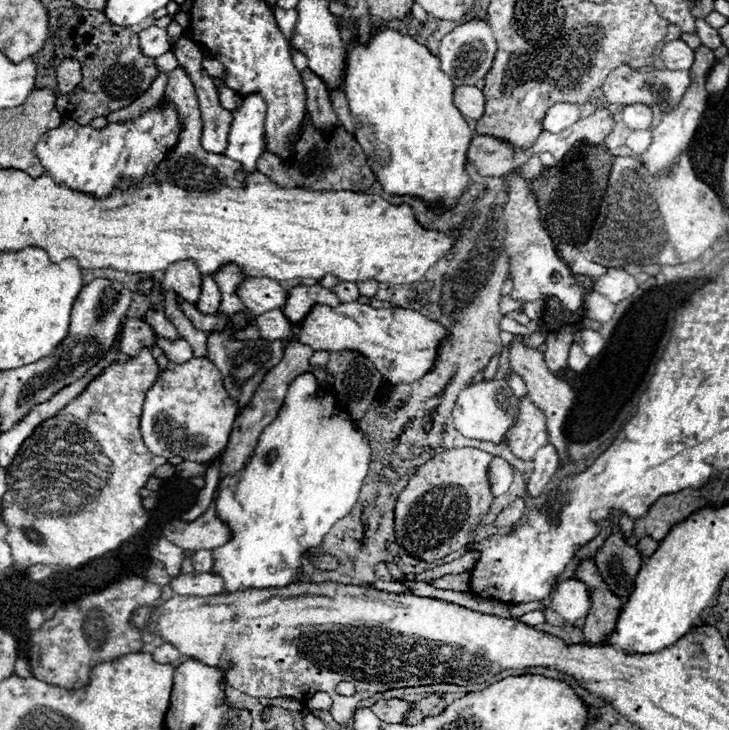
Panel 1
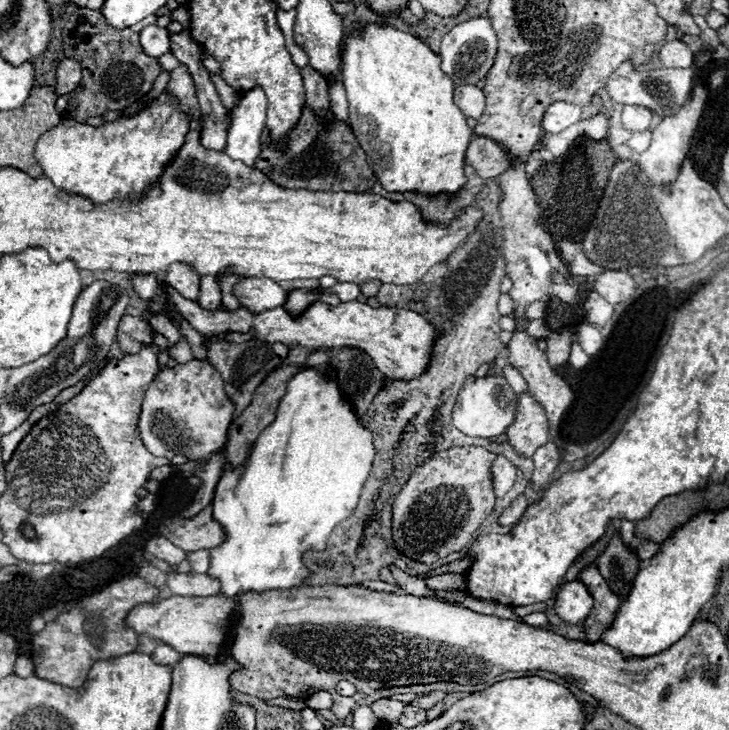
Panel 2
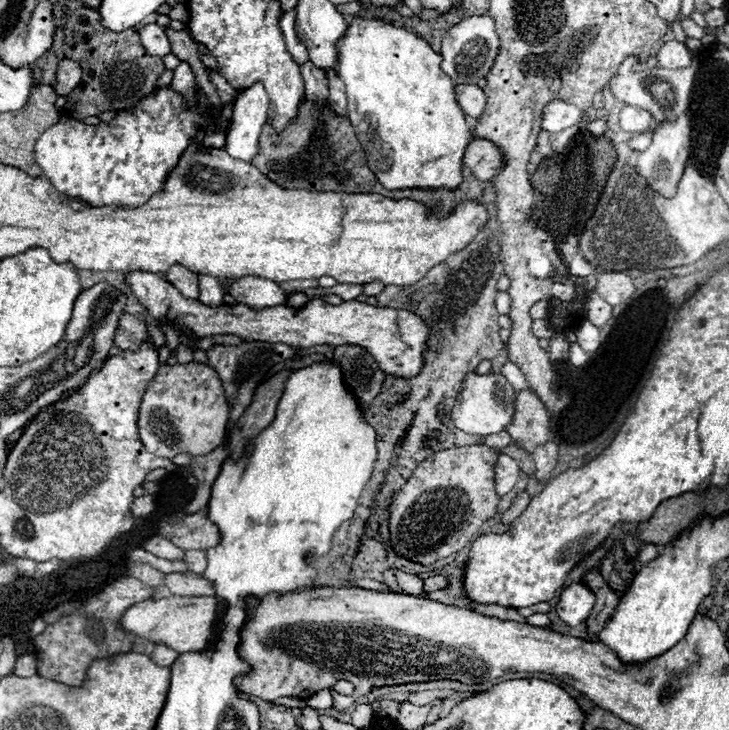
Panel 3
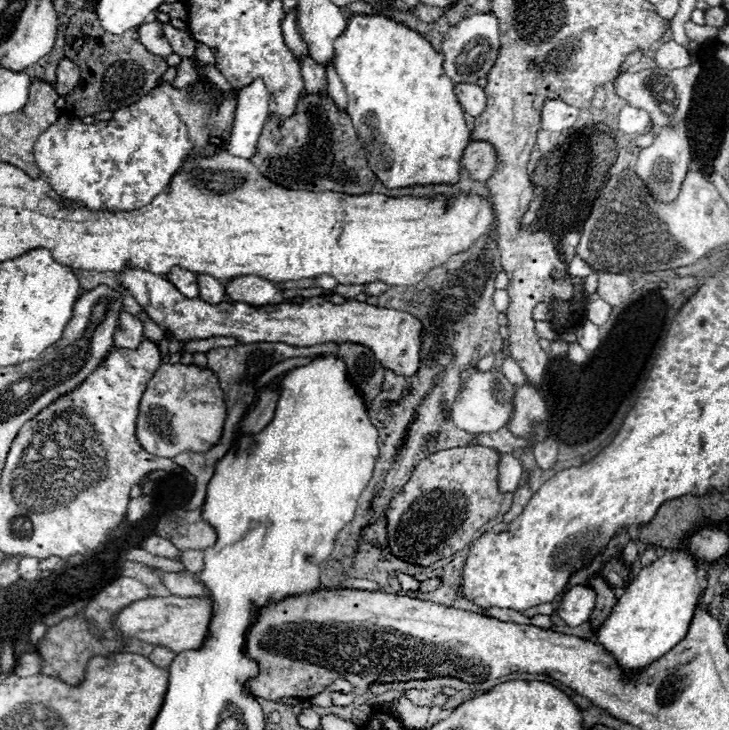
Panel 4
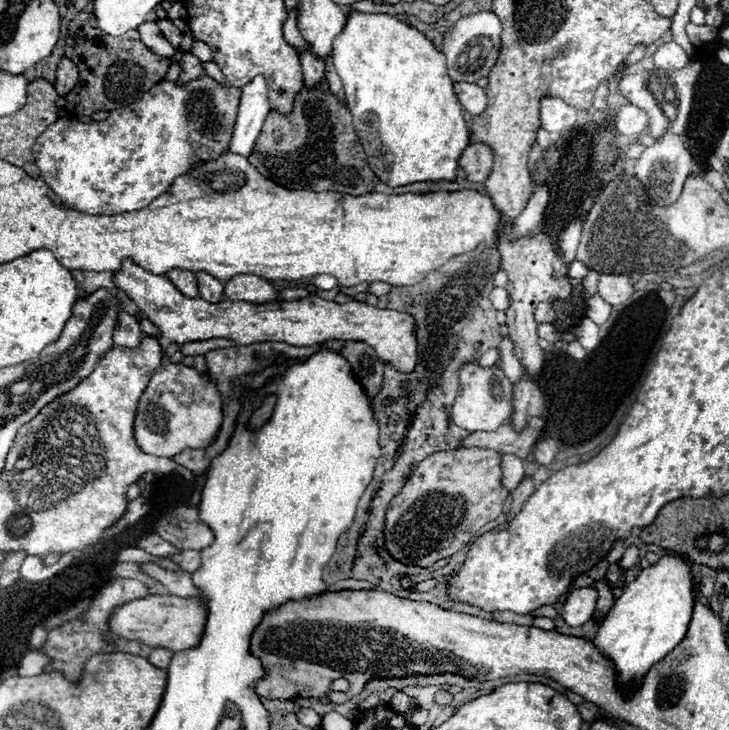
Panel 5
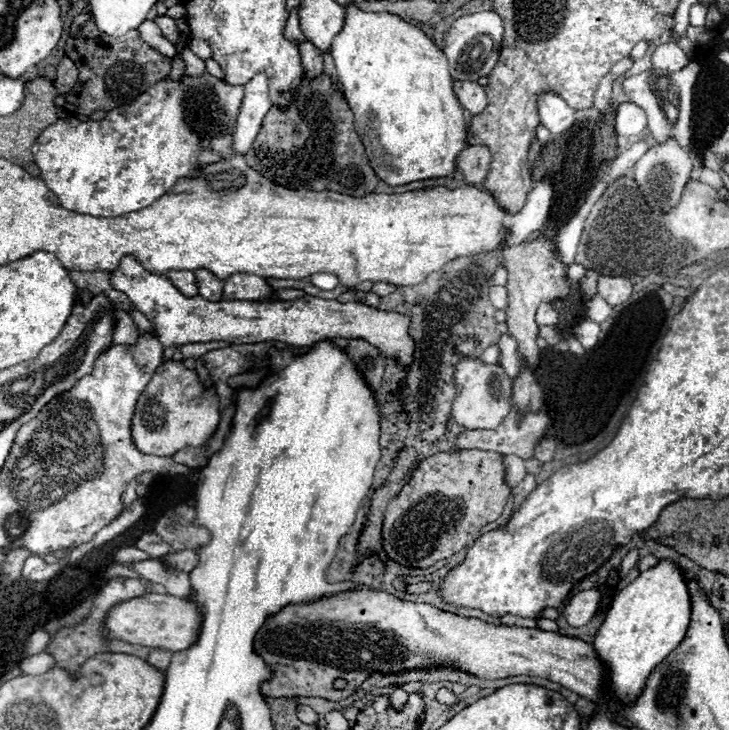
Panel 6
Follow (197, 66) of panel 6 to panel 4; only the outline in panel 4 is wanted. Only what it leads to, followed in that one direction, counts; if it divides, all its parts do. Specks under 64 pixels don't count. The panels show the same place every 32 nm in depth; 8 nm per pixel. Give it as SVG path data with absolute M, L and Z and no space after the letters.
M182 58L182 62L178 64L178 76L172 84L178 88L186 88L190 82L196 82L196 80L198 80L198 68L196 68L194 60Z

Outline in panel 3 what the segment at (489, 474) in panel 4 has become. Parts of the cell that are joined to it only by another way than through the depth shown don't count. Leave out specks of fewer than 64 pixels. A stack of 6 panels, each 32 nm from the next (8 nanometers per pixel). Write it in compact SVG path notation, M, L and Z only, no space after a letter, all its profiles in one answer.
M488 446L448 448L422 460L388 508L392 550L410 562L430 566L468 546L480 526L498 512L496 460L498 452Z

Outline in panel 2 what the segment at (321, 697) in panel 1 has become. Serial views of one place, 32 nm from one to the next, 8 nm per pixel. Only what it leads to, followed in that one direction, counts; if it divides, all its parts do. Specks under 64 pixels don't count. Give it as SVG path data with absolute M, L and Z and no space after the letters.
M320 691L306 700L306 706L312 710L331 709L332 697L327 691Z

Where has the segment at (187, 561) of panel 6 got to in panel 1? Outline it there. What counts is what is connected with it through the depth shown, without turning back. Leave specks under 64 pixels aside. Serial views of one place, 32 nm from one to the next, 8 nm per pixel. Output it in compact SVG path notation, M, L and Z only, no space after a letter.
M198 550L192 556L194 558L190 558L190 560L194 564L194 572L202 574L202 572L210 572L212 570L212 552L210 550Z

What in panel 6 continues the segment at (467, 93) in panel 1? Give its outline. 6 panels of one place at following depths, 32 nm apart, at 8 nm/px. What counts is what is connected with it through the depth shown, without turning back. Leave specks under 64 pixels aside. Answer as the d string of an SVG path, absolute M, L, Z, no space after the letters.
M454 80L454 94L458 96L458 102L472 114L480 114L486 108L486 92L478 82Z

